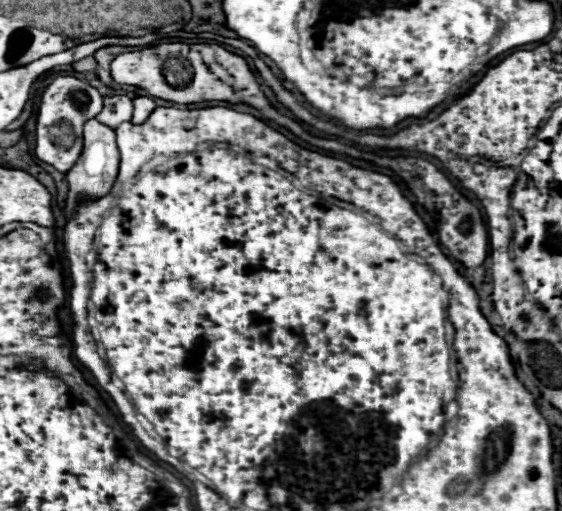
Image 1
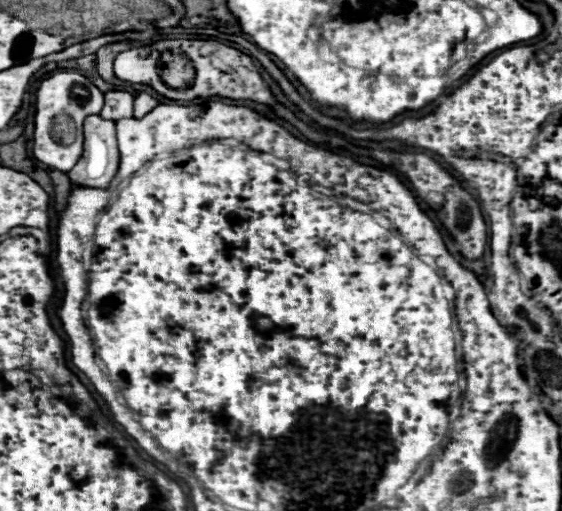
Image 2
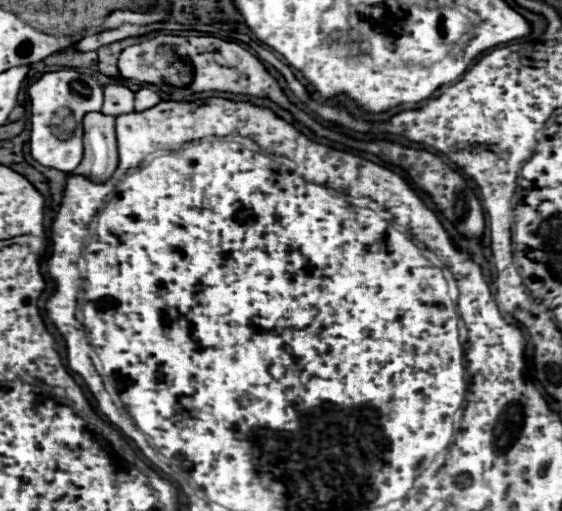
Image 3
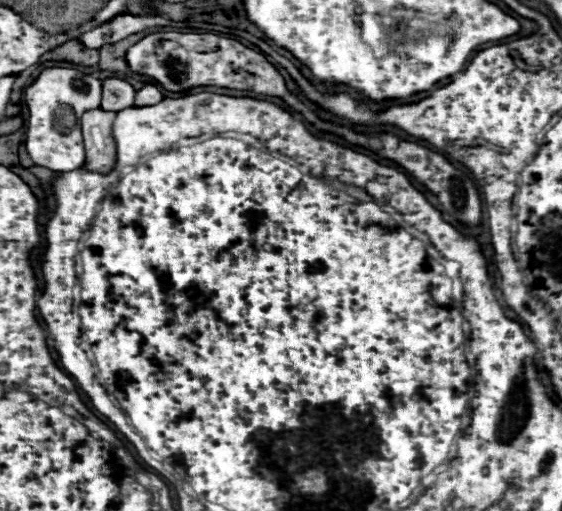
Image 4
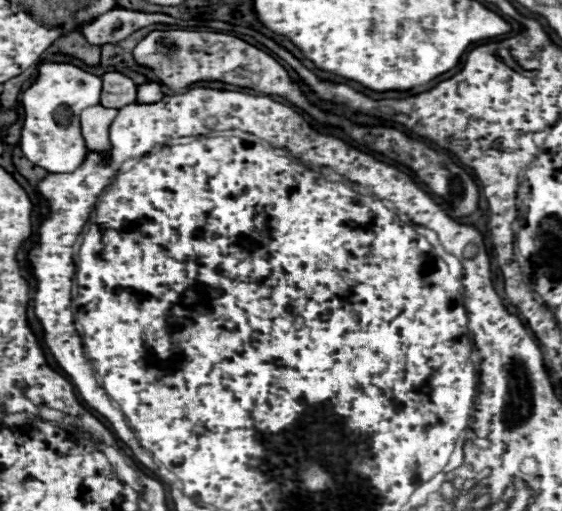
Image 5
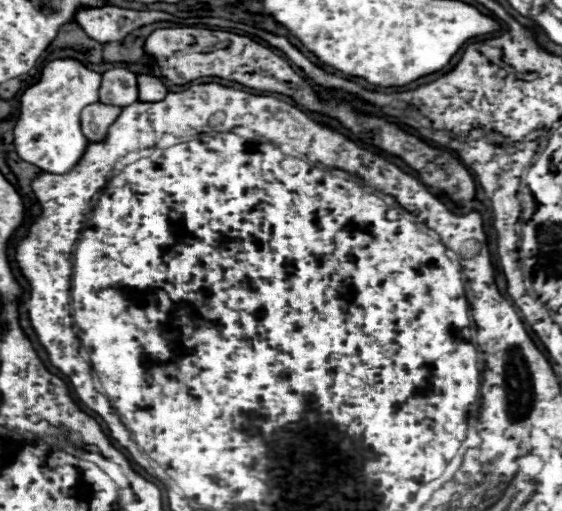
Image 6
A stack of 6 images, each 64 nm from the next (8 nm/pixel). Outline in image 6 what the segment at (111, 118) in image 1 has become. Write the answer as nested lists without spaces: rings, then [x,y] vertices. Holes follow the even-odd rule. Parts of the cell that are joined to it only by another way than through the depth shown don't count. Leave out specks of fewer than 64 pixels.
[[[114,68],[102,74],[100,102],[112,106],[128,106],[138,102],[136,74],[128,68]]]

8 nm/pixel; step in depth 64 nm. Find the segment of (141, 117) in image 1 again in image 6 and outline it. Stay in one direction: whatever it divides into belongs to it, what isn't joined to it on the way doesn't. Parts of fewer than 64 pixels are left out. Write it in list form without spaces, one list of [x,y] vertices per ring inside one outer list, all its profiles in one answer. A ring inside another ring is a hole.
[[[140,74],[138,76],[138,100],[140,102],[158,102],[168,94],[166,84],[152,76],[152,74]]]

